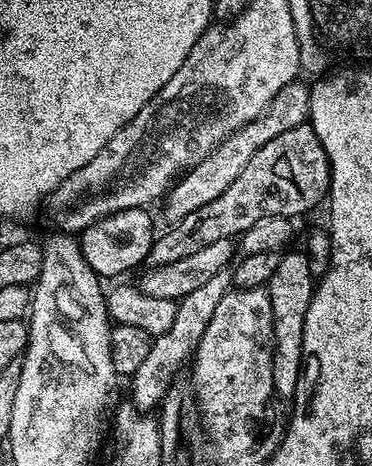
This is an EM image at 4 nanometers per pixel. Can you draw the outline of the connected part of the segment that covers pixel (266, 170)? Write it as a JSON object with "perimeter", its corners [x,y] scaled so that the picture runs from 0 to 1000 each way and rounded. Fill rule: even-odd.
{"perimeter":[[[817,264],[777,281],[755,281],[745,298],[723,298],[680,341],[669,341],[659,367],[573,427],[573,436],[551,436],[519,461],[497,461],[497,470],[468,476],[449,502],[419,506],[395,549],[392,567],[414,573],[444,564],[476,564],[476,556],[497,556],[562,530],[562,521],[583,521],[597,509],[640,511],[691,470],[712,470],[723,461],[758,461],[801,470],[825,457],[858,429],[882,421],[890,403],[890,350],[879,339],[863,298],[836,279],[833,266]]]}

